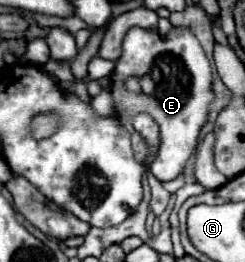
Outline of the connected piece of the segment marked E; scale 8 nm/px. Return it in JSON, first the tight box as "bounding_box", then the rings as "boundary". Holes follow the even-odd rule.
{"bounding_box":[111,28,213,182],"boundary":[[[131,28],[125,34],[123,40],[123,54],[115,62],[115,72],[111,74],[111,96],[115,100],[117,118],[123,120],[123,126],[131,134],[133,152],[137,162],[147,164],[149,148],[145,140],[139,136],[139,132],[131,126],[129,118],[145,112],[149,114],[157,126],[159,126],[159,150],[153,158],[153,162],[147,164],[147,170],[159,180],[167,182],[181,174],[183,166],[187,164],[189,156],[195,152],[197,136],[203,124],[207,122],[209,104],[213,100],[211,90],[211,64],[199,44],[199,40],[191,34],[187,28],[171,28],[169,38],[163,42],[157,34],[157,30],[143,30],[143,28]],[[151,74],[155,82],[155,92],[151,96],[147,94],[135,94],[125,90],[125,80],[129,76],[145,76]]]}

